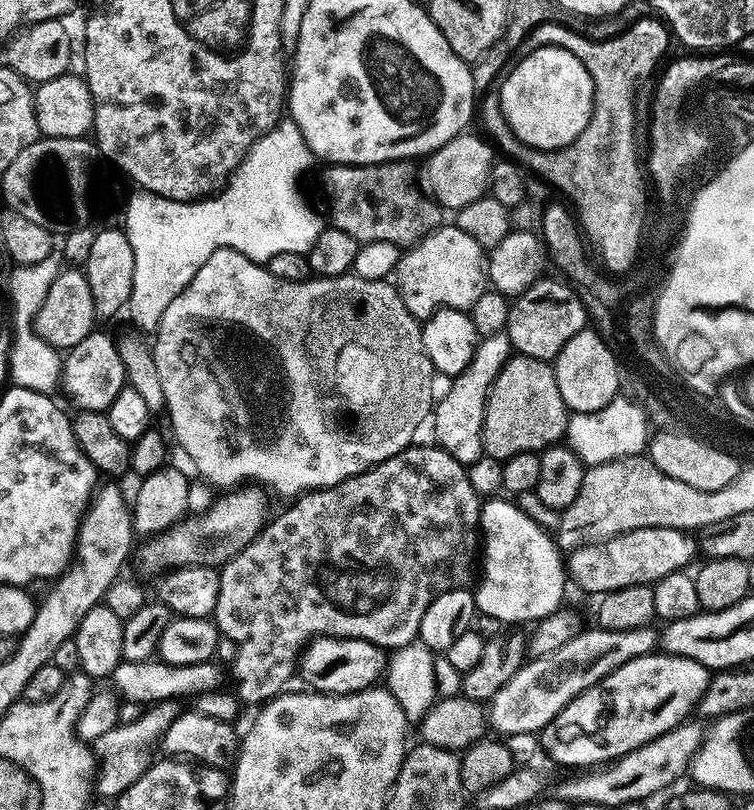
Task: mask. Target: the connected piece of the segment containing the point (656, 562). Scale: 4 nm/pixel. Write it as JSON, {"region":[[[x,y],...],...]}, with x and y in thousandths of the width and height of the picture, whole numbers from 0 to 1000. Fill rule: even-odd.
{"region":[[[847,652],[810,662],[789,672],[771,672],[757,678],[751,691],[751,706],[775,731],[800,733],[842,721],[866,722],[883,709],[906,706],[914,699],[918,685],[926,681],[926,672],[906,652]]]}

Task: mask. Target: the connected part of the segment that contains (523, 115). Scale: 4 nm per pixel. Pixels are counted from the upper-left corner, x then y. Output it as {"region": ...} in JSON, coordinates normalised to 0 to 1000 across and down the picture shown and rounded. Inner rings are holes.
{"region":[[[707,59],[672,85],[662,104],[660,122],[671,151],[676,151],[684,169],[704,183],[749,183],[777,160],[777,151],[782,151],[788,121],[785,98],[777,81],[749,59]]]}

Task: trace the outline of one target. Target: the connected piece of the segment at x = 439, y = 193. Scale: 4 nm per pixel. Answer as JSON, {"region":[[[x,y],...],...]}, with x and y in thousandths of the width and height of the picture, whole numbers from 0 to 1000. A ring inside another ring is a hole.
{"region":[[[611,165],[592,175],[584,184],[572,189],[561,199],[560,216],[554,226],[557,233],[585,258],[609,259],[613,254],[623,254],[623,249],[634,249],[647,237],[647,226],[655,201],[655,183],[641,167],[621,168]]]}

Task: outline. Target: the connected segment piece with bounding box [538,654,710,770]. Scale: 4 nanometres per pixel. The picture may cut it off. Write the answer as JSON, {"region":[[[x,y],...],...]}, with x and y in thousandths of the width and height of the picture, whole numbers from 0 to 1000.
{"region":[[[885,807],[841,812],[767,857],[719,900],[714,912],[737,943],[767,948],[761,951],[805,944],[914,888],[936,857],[940,838],[940,825],[915,812]]]}

